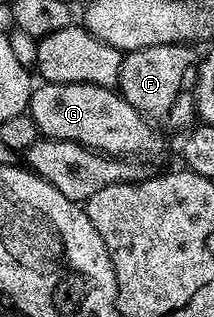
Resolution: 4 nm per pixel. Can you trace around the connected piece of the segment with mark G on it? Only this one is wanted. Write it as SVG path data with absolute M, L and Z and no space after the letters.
M44 82L33 89L26 110L44 138L76 142L89 150L129 160L145 160L160 150L157 127L107 86Z

